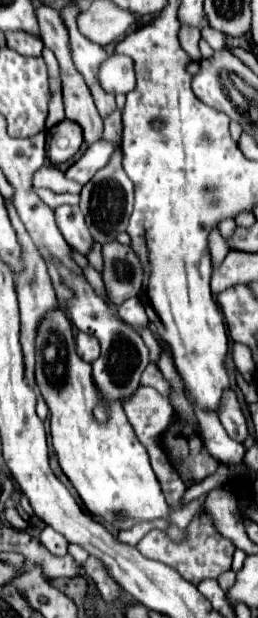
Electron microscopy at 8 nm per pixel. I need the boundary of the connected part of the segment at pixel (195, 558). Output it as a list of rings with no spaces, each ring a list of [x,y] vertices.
[[[202,504],[202,510],[186,526],[186,538],[182,542],[172,542],[168,534],[164,534],[162,530],[156,530],[156,536],[146,536],[138,544],[138,550],[146,558],[154,558],[158,562],[172,566],[180,576],[188,576],[188,582],[198,584],[202,578],[218,578],[222,572],[230,570],[234,544],[216,530],[210,514],[204,512],[204,504]]]

